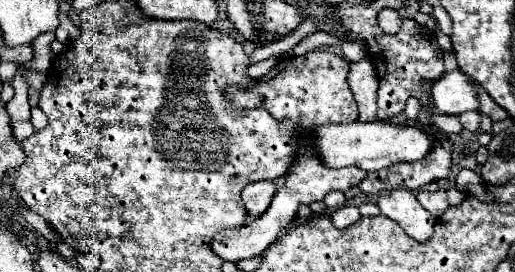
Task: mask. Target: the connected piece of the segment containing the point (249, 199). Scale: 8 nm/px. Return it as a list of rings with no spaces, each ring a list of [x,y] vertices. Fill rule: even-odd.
[[[256,181],[246,185],[242,189],[242,201],[246,211],[254,217],[260,217],[268,209],[268,203],[272,203],[274,193],[276,193],[274,181]]]

